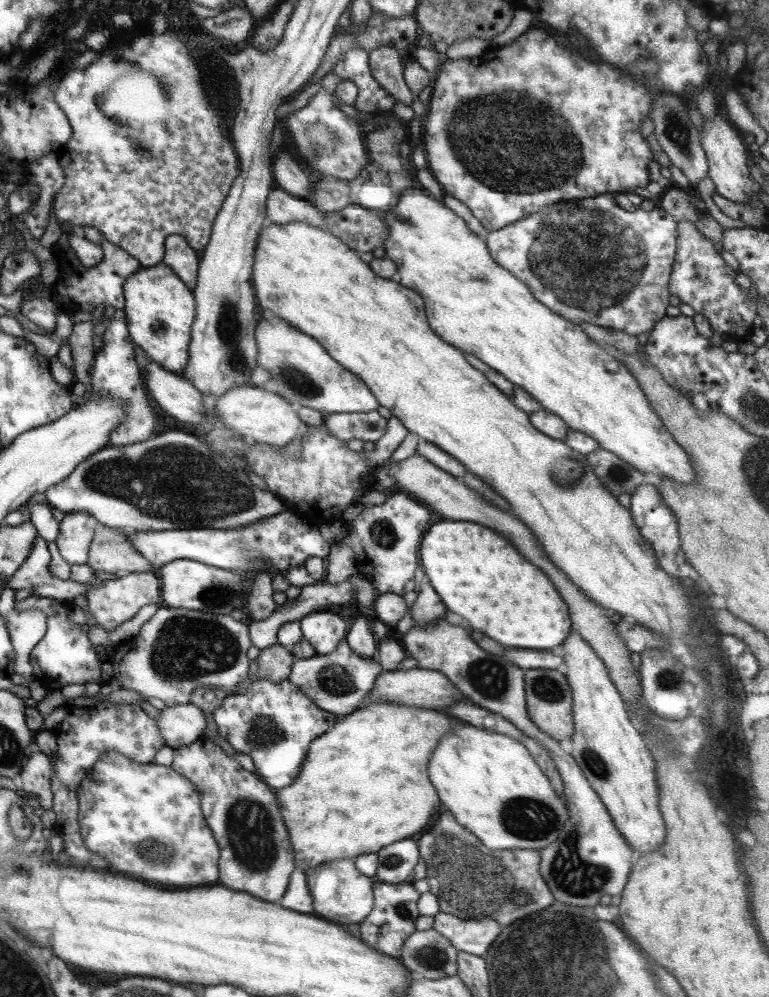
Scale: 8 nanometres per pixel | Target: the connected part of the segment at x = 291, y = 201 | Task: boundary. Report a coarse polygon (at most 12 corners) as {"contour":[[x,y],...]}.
{"contour":[[270,189],[267,224],[301,221],[325,230],[308,200]]}

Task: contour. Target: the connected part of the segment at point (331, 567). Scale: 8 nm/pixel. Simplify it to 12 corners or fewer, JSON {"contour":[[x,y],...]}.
{"contour":[[347,539],[333,543],[323,582],[335,585],[355,576],[354,550]]}

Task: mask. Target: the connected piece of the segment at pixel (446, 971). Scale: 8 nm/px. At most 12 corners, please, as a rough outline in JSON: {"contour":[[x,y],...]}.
{"contour":[[431,928],[412,932],[398,959],[412,975],[456,975],[457,951]]}

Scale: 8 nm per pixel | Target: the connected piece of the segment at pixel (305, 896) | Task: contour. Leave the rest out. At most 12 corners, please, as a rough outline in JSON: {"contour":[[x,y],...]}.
{"contour":[[302,870],[289,875],[277,903],[299,914],[313,914],[312,898]]}

